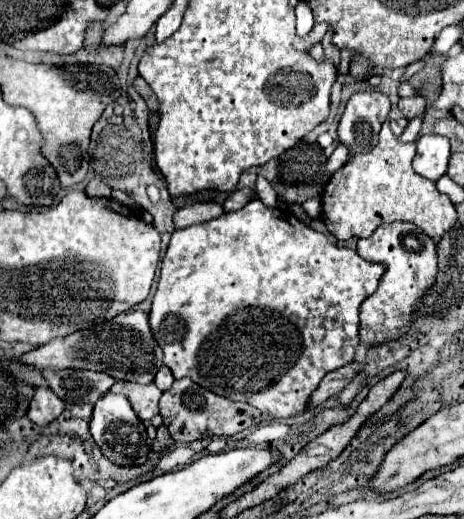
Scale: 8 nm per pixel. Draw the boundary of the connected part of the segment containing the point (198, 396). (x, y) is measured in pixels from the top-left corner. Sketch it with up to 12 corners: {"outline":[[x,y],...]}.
{"outline":[[187,377],[161,395],[177,443],[229,437],[261,421],[257,407]]}

